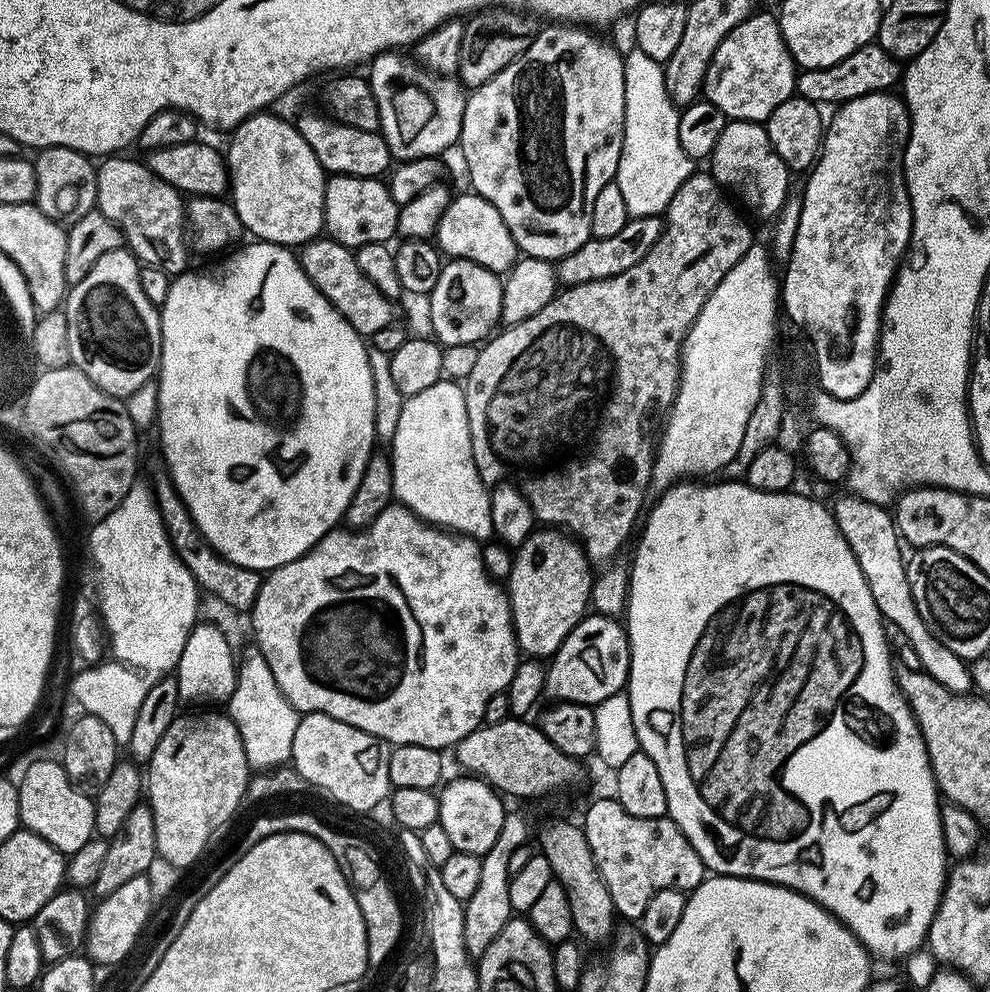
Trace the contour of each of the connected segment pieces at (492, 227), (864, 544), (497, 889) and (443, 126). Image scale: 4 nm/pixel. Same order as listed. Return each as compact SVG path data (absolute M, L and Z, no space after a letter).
M467 194L468 196L457 195L446 206L446 214L442 214L442 218L436 227L434 243L445 257L454 260L469 260L478 266L486 266L491 272L497 274L507 273L508 269L516 263L518 259L518 249L514 238L510 234L510 230L506 226L506 222L502 222L502 214L498 214L498 210L486 198L475 194Z
M843 494L830 504L832 517L836 519L838 530L842 530L842 538L854 550L854 558L858 558L858 566L862 566L862 574L866 578L866 586L870 586L870 598L874 598L874 606L878 606L881 616L889 625L896 624L898 631L904 635L903 643L914 648L918 654L921 669L933 676L946 690L968 694L973 691L972 676L968 673L968 664L954 650L946 650L934 634L922 622L918 614L918 606L914 602L914 594L910 590L905 553L900 553L902 541L896 530L893 513L887 507L866 502L861 496Z
M509 811L502 822L502 830L498 830L498 838L494 838L494 846L490 846L490 850L482 857L482 875L478 877L478 890L474 890L474 894L470 894L464 904L466 950L473 958L480 957L486 946L490 946L494 938L498 938L498 930L502 930L502 926L506 926L506 922L513 919L507 866L510 854L528 843L527 822L518 813Z
M396 50L380 53L371 61L372 73L367 73L366 79L372 85L374 102L378 102L379 133L388 143L397 161L417 160L427 156L439 157L448 147L455 145L460 138L462 118L464 117L465 89L459 79L451 76L438 76L426 68L420 67L415 60L407 55L399 56Z

